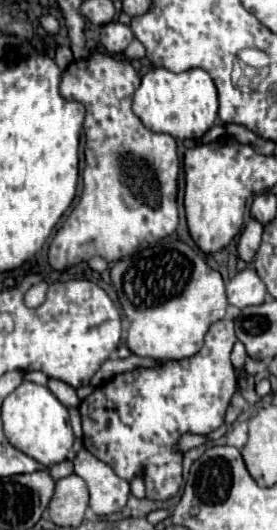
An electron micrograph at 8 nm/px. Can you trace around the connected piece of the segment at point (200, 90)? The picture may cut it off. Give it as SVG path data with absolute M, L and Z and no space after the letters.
M165 68L149 70L133 96L133 112L153 132L171 134L173 138L201 138L217 120L217 90L213 78L201 70L173 74Z

